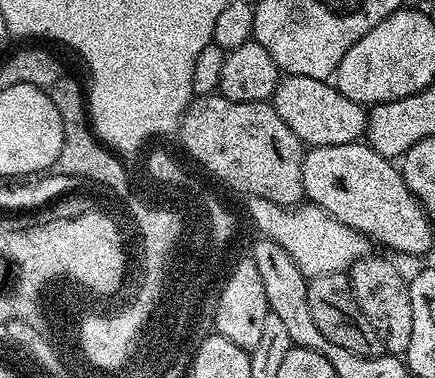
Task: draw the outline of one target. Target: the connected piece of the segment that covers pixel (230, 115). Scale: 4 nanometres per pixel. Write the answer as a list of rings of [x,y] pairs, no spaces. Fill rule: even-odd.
[[[222,95],[195,97],[183,113],[178,133],[184,151],[221,184],[284,207],[304,200],[301,167],[305,146],[267,101],[234,101]]]

